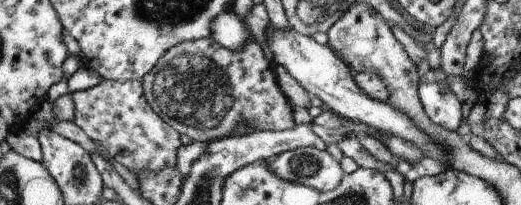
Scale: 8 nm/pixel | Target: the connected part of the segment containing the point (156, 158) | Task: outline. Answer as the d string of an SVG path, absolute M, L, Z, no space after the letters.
M102 81L89 90L73 91L70 95L74 102L74 119L72 120L95 142L101 143L101 146L113 156L113 160L120 162L130 171L162 171L165 167L173 167L176 164L177 148L181 144L181 131L176 126L167 124L151 108L146 99L144 87L141 81Z

